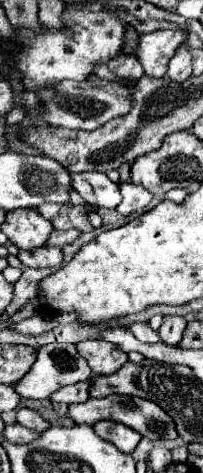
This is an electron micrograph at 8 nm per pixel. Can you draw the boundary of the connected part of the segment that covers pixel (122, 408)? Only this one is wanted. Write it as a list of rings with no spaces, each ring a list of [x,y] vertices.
[[[110,394],[104,398],[90,398],[84,404],[70,404],[68,406],[68,418],[74,420],[76,424],[96,424],[100,420],[112,420],[112,422],[120,422],[130,426],[132,430],[136,430],[138,434],[150,438],[150,440],[162,440],[162,438],[178,438],[178,432],[174,428],[174,420],[154,402],[144,400],[144,398],[136,398],[136,396],[120,396],[120,394]]]

